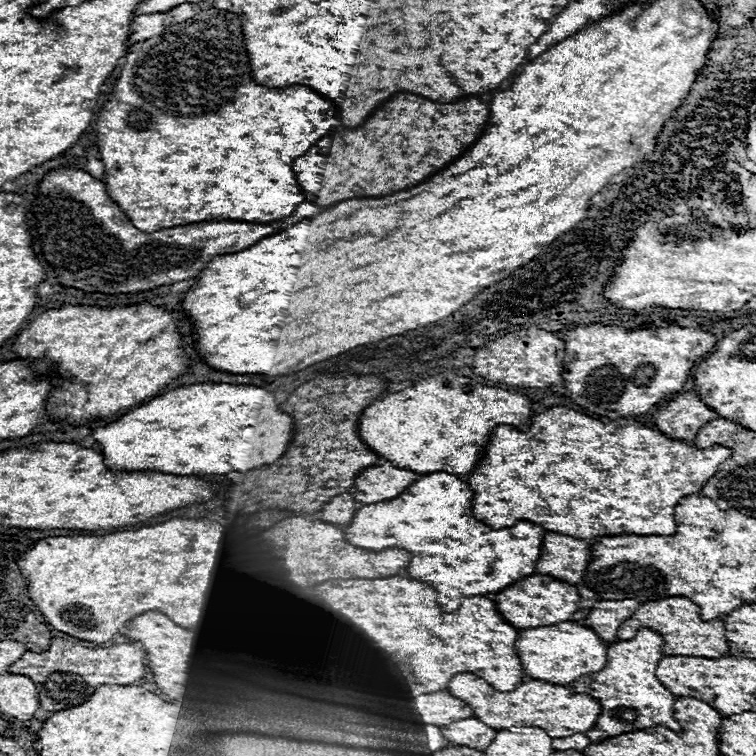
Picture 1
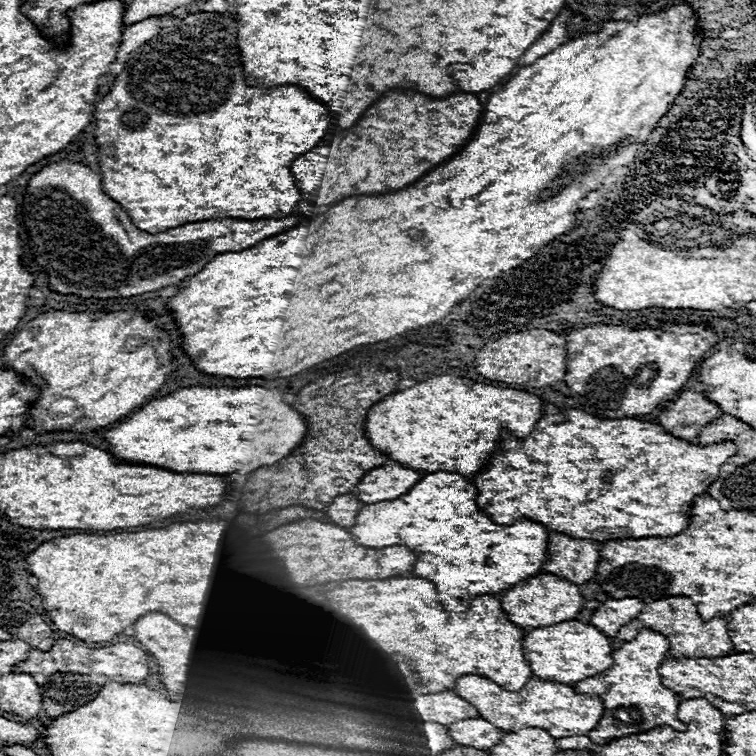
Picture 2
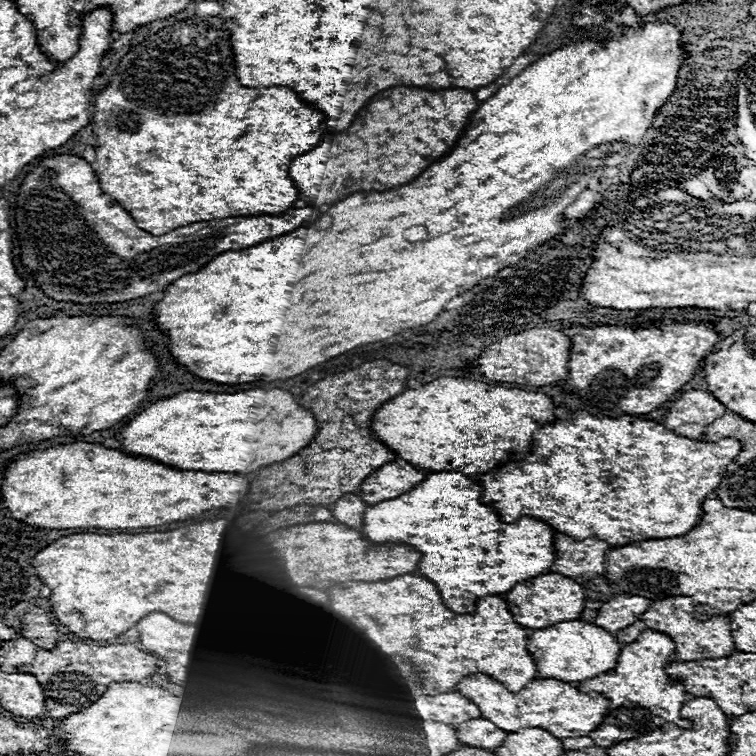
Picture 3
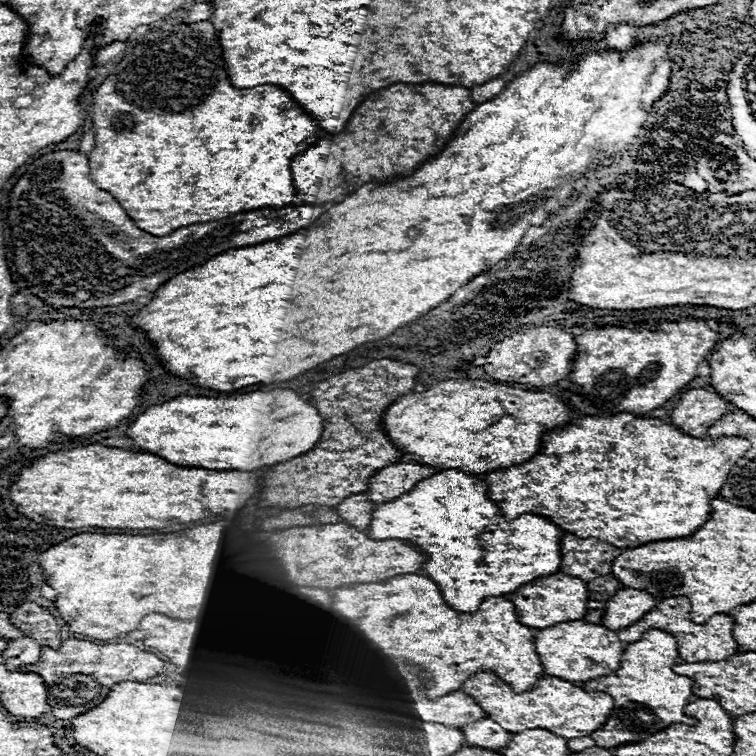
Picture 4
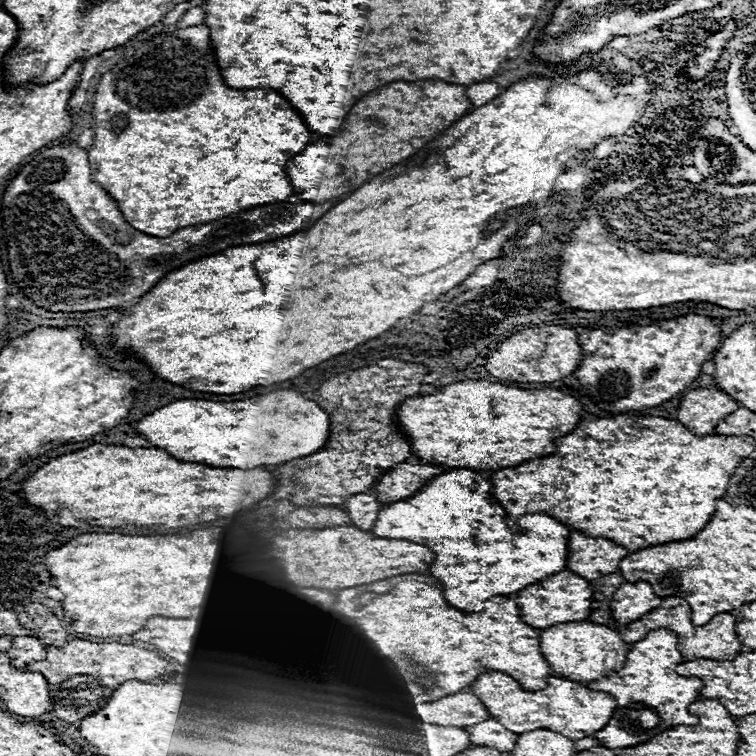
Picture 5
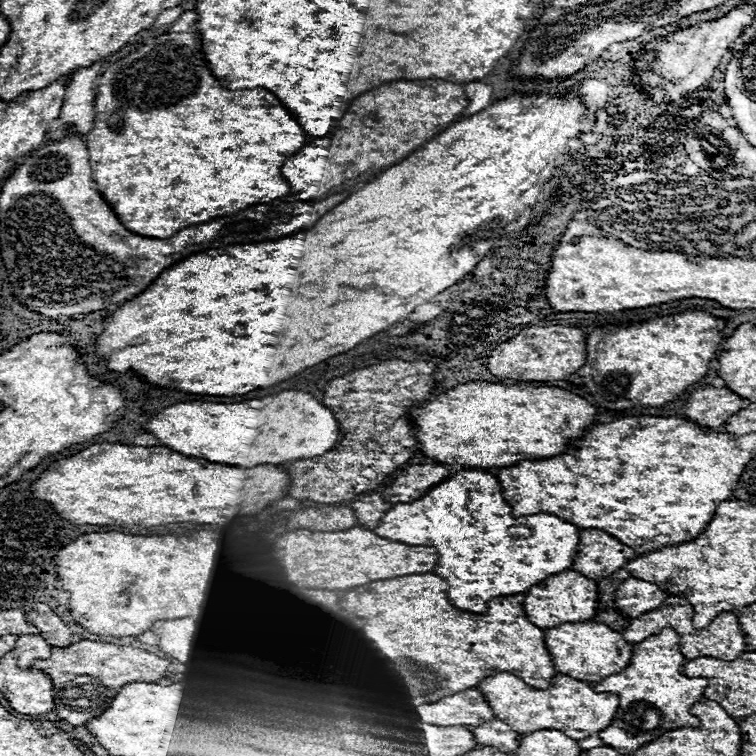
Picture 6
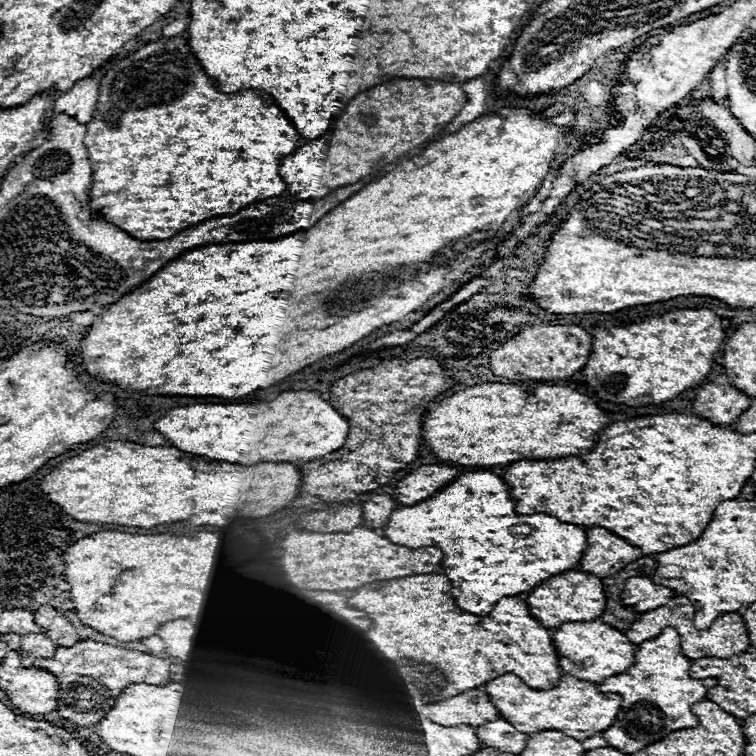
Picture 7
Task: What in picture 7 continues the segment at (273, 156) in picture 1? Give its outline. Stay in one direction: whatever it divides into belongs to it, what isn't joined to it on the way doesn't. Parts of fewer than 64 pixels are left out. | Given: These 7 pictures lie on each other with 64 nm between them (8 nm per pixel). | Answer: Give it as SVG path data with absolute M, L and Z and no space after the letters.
M174 36L168 40L158 40L158 42L150 42L146 46L142 46L140 50L132 52L128 58L118 60L116 64L112 64L102 80L100 80L100 96L96 102L96 110L92 120L86 124L88 132L86 132L86 150L88 150L88 158L92 164L92 186L90 186L90 208L92 214L100 214L106 222L118 226L120 230L124 230L126 234L130 234L136 240L166 240L172 238L174 234L178 234L180 230L188 228L190 224L202 222L202 220L210 220L214 216L226 216L226 214L236 214L238 210L278 196L286 190L284 180L278 174L278 168L284 160L284 156L288 156L290 152L294 152L294 148L298 148L300 136L298 132L288 132L288 118L286 114L278 108L278 104L262 90L244 90L244 92L234 92L234 94L224 94L218 92L210 78L204 74L202 66L198 64L198 60L190 54L186 38L184 36Z

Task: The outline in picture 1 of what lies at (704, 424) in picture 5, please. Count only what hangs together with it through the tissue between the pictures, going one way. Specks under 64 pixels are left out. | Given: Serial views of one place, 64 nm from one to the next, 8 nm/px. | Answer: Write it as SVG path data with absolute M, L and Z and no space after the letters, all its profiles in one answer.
M684 392L678 394L676 400L670 400L664 408L656 410L652 424L672 440L690 442L698 430L714 418L718 418L718 414L708 408L694 392Z

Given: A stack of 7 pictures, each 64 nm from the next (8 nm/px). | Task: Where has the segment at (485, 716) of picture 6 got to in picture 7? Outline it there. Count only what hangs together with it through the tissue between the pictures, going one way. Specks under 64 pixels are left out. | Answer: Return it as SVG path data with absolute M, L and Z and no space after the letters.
M478 688L462 692L448 700L440 700L436 704L426 704L420 708L420 714L424 714L428 720L434 720L436 724L470 724L474 728L500 718L490 696Z

